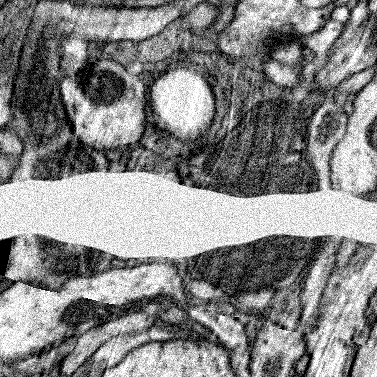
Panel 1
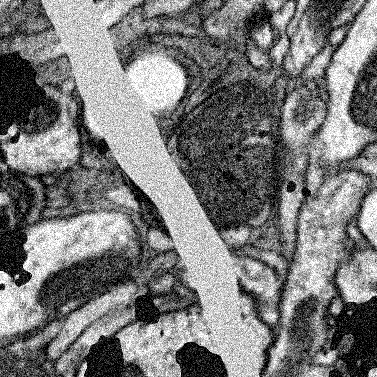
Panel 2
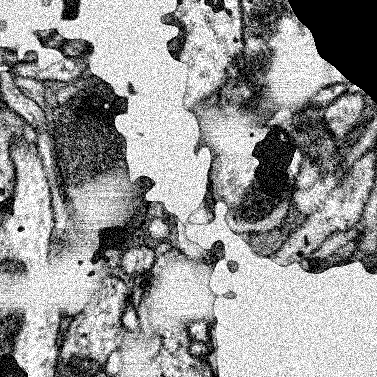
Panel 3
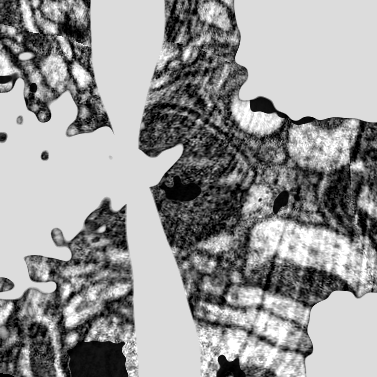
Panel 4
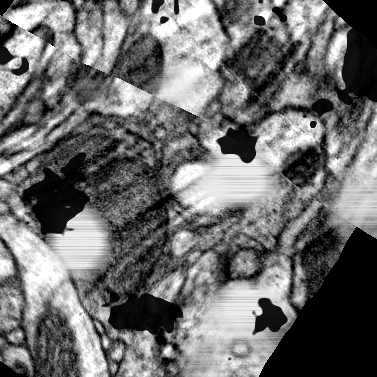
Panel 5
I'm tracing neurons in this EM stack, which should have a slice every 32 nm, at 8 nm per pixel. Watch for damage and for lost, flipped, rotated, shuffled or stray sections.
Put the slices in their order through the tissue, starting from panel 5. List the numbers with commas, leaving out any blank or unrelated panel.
5, 3, 1, 2, 4

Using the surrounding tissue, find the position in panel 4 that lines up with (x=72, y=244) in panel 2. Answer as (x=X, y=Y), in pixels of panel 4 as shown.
(x=306, y=249)

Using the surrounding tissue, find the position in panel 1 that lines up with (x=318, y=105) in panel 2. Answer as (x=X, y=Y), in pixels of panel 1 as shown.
(x=340, y=122)

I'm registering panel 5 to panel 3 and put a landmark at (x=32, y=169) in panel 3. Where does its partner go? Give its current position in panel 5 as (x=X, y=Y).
(x=19, y=234)

